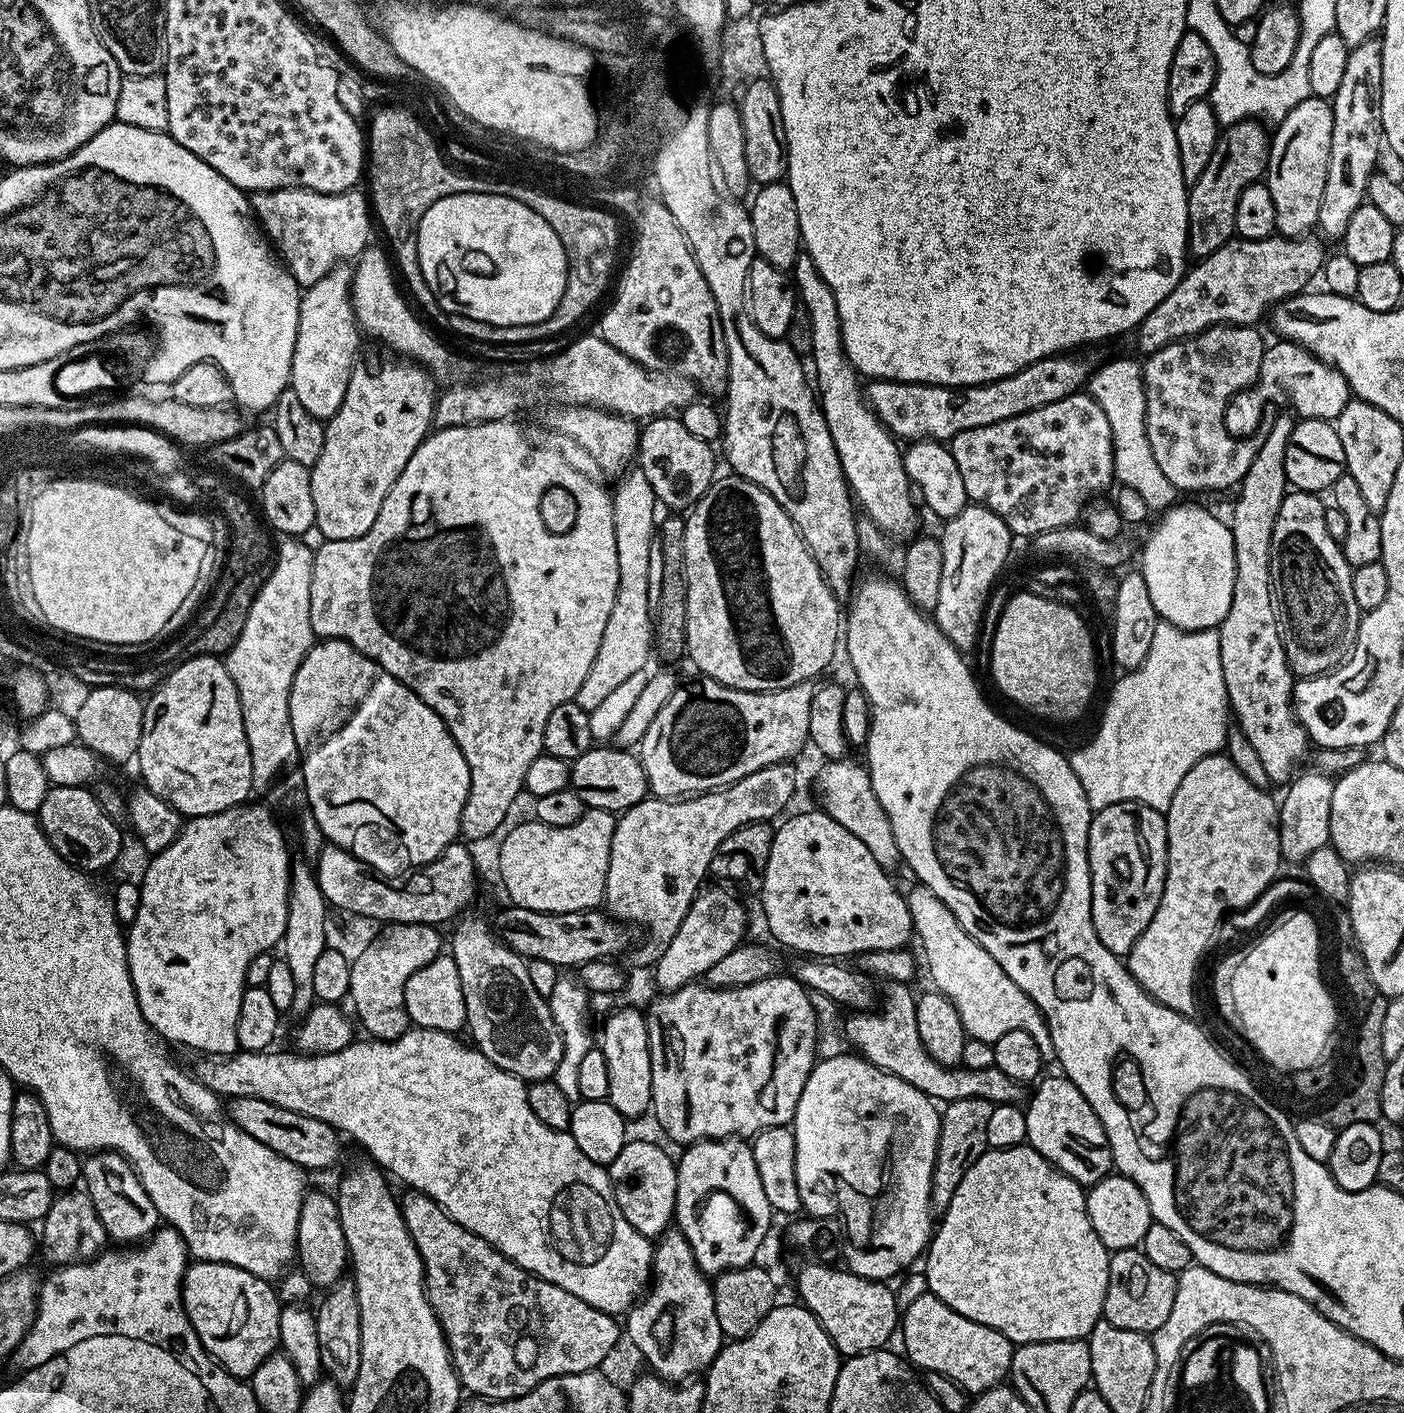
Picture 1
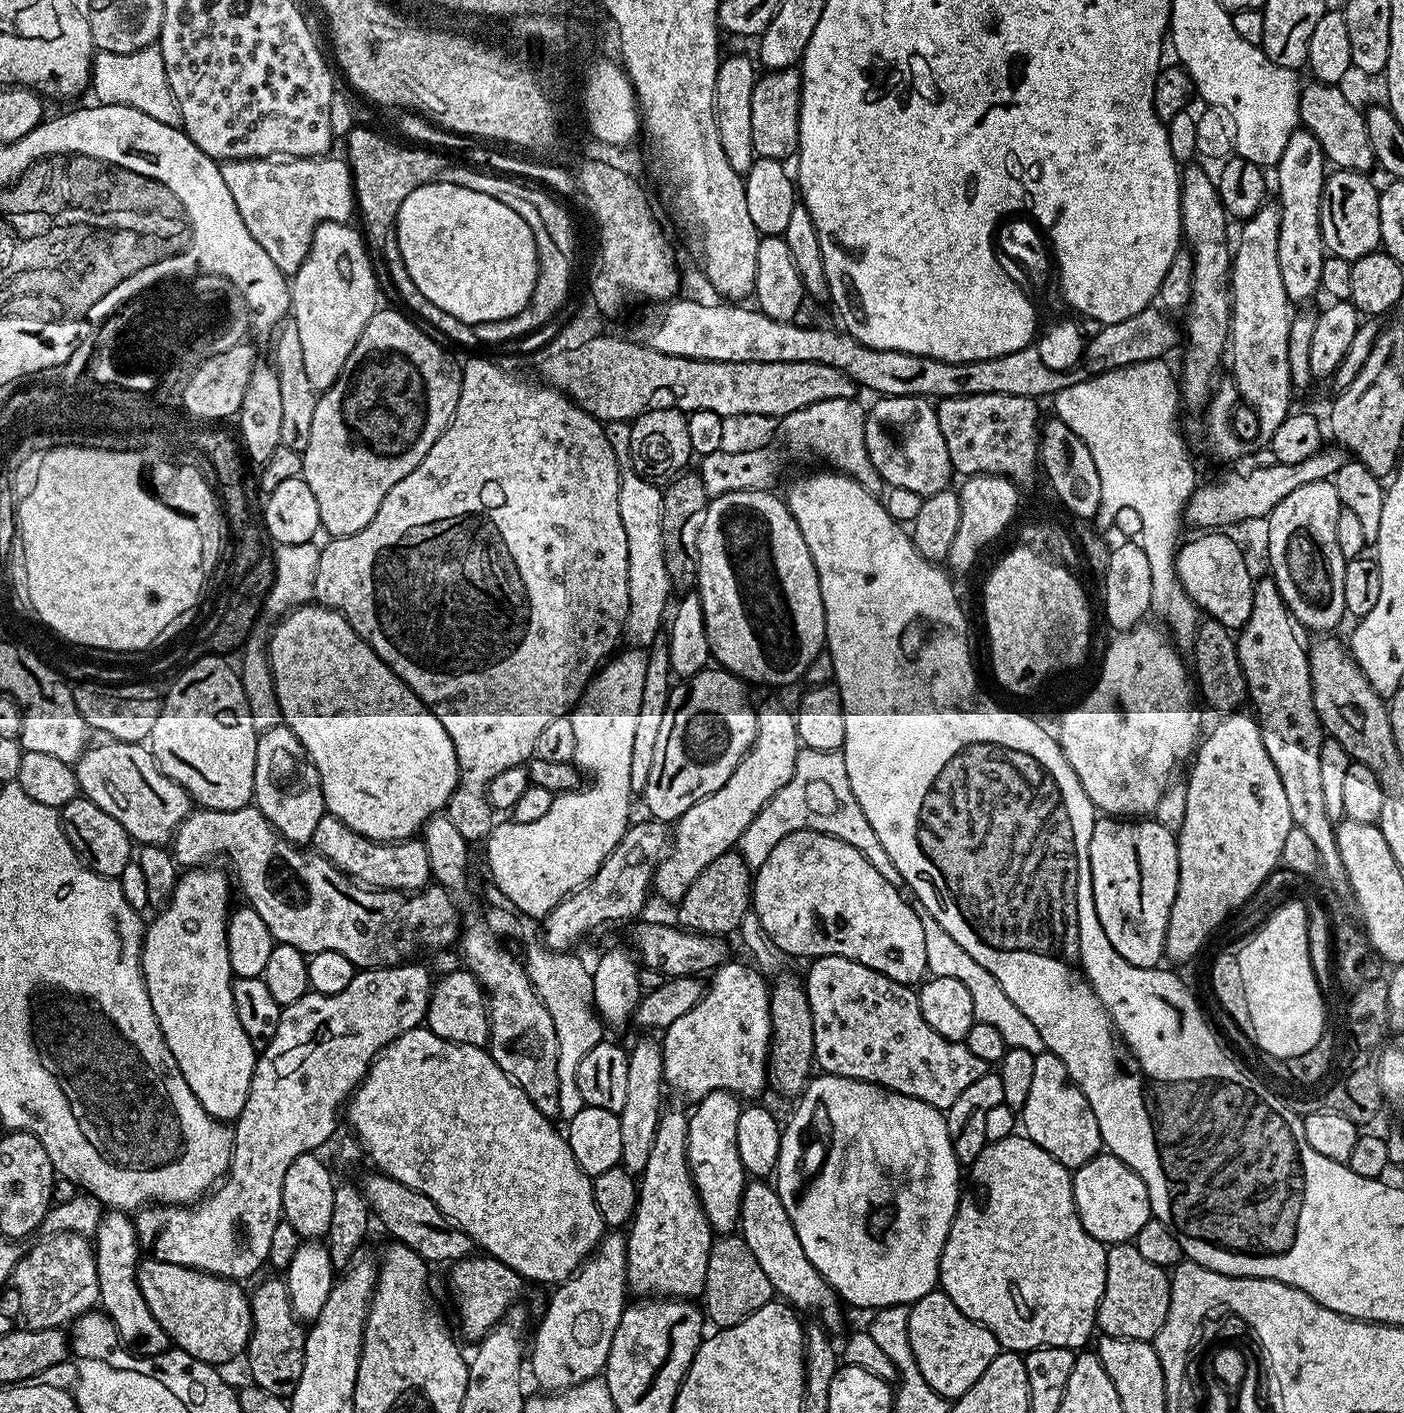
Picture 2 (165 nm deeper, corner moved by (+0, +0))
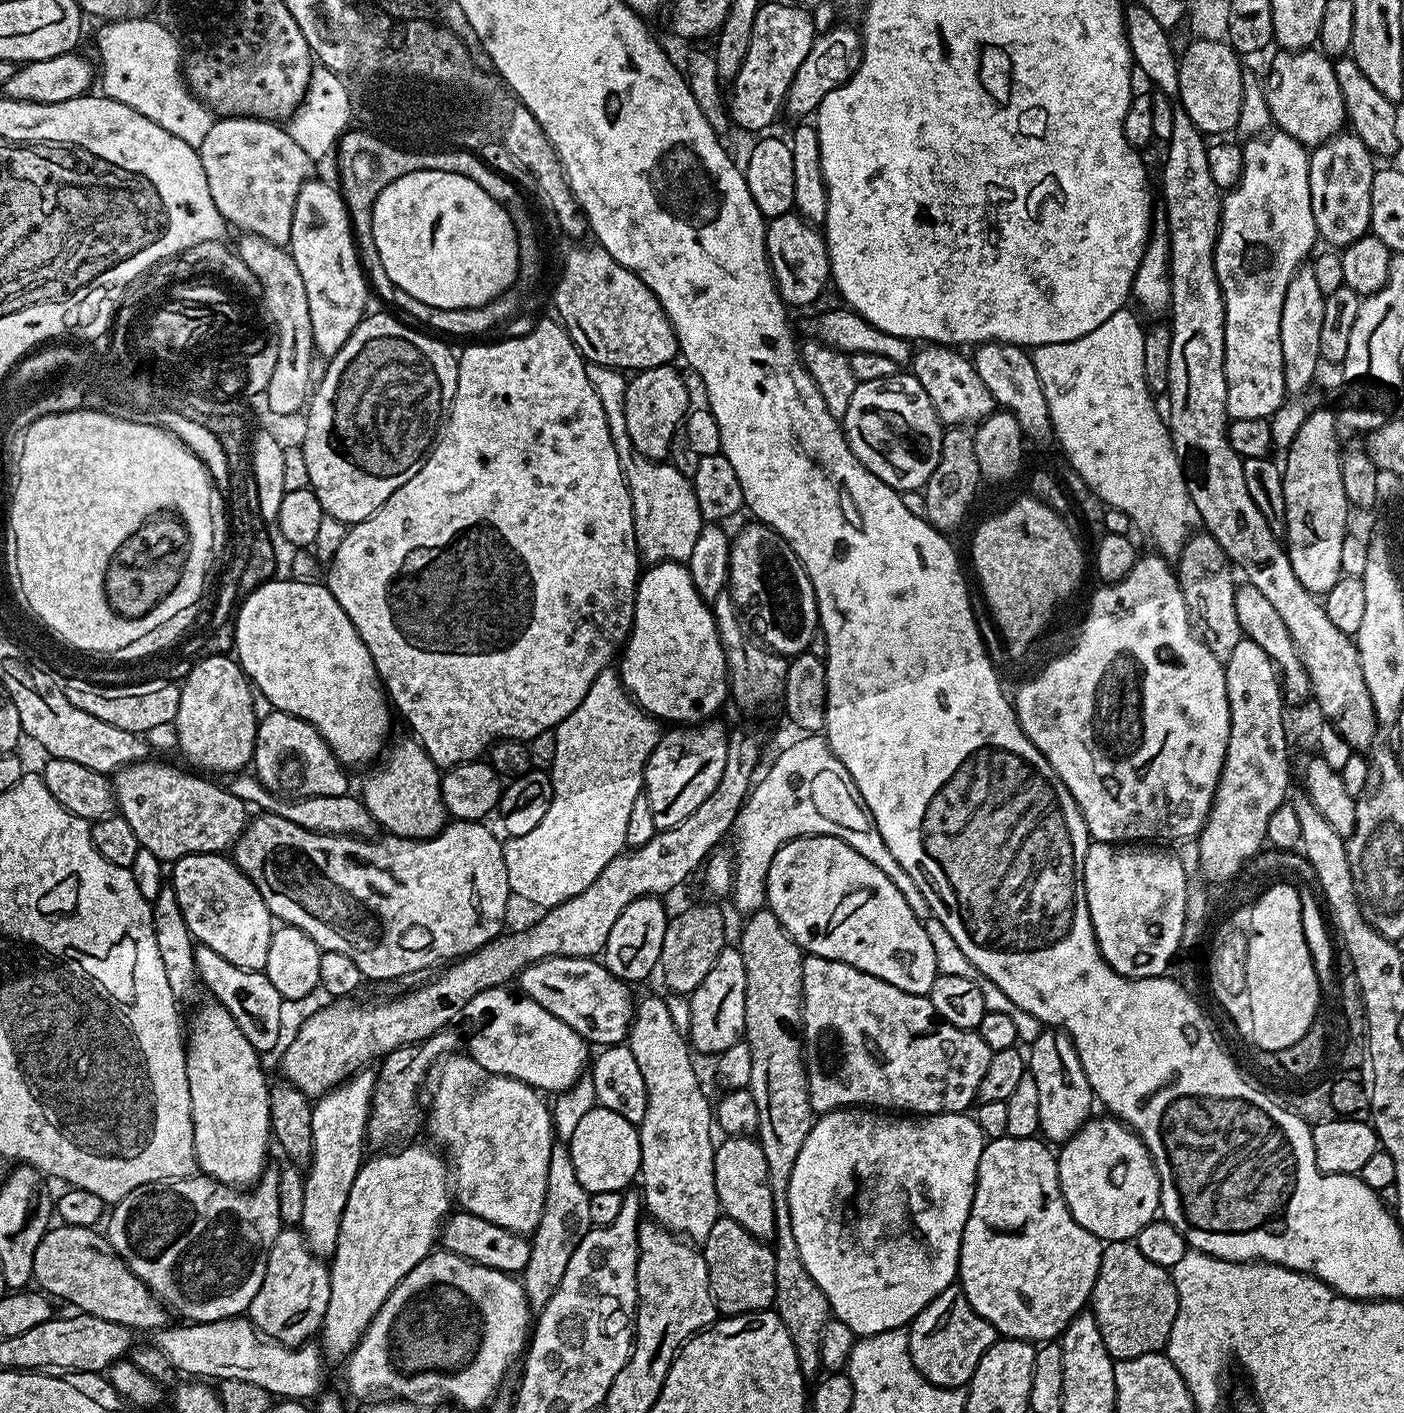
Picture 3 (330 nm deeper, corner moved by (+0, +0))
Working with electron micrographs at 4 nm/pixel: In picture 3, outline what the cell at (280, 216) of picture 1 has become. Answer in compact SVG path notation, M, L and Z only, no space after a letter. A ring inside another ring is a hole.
M250 116L216 118L212 121L210 131L202 138L202 146L198 151L202 162L202 170L206 170L206 182L210 185L210 198L214 198L214 206L218 206L218 210L223 214L225 221L231 227L233 224L234 227L240 228L236 230L241 233L258 234L258 238L266 238L266 242L274 242L281 246L287 245L290 238L290 230L292 229L292 215L294 214L294 206L298 198L298 190L302 190L302 186L313 175L312 167L314 167L314 161L307 156L306 151L302 150L301 146L298 146L291 134L288 133L287 127L270 120L255 120Z

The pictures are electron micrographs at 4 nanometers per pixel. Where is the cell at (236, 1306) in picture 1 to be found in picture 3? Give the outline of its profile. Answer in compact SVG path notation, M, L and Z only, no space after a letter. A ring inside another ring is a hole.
M66 1223L59 1227L49 1227L34 1252L32 1280L39 1291L57 1301L69 1300L77 1313L118 1322L133 1330L159 1330L169 1323L169 1309L128 1269L103 1231Z

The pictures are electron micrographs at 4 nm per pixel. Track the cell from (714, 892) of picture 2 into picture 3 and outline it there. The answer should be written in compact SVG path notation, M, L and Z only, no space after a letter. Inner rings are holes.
M696 904L677 916L675 913L666 926L666 938L662 938L658 976L664 979L665 986L672 992L696 992L725 946L724 912L718 905Z

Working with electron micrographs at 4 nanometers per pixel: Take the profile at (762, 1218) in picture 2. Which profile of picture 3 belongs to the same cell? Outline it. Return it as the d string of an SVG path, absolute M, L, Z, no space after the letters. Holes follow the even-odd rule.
M728 1136L716 1144L714 1186L723 1215L750 1230L750 1234L759 1240L768 1242L775 1237L774 1198L770 1190L766 1154L762 1154L759 1139L752 1136Z

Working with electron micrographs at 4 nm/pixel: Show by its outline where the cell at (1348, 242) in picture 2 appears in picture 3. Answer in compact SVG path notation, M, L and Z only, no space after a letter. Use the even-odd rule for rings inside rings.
M1341 130L1311 149L1308 157L1310 202L1314 210L1316 234L1325 245L1342 250L1350 242L1369 235L1370 186L1378 164L1372 151L1351 131Z

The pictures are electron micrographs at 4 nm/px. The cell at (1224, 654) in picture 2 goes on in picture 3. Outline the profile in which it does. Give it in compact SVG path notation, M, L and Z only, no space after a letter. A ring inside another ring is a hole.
M1207 530L1197 531L1188 537L1178 557L1178 563L1174 571L1176 579L1180 581L1182 598L1186 602L1188 617L1192 619L1196 635L1208 647L1210 654L1214 654L1214 658L1218 658L1221 662L1228 660L1242 639L1235 610L1235 594L1238 586L1236 582L1232 582L1233 565Z

